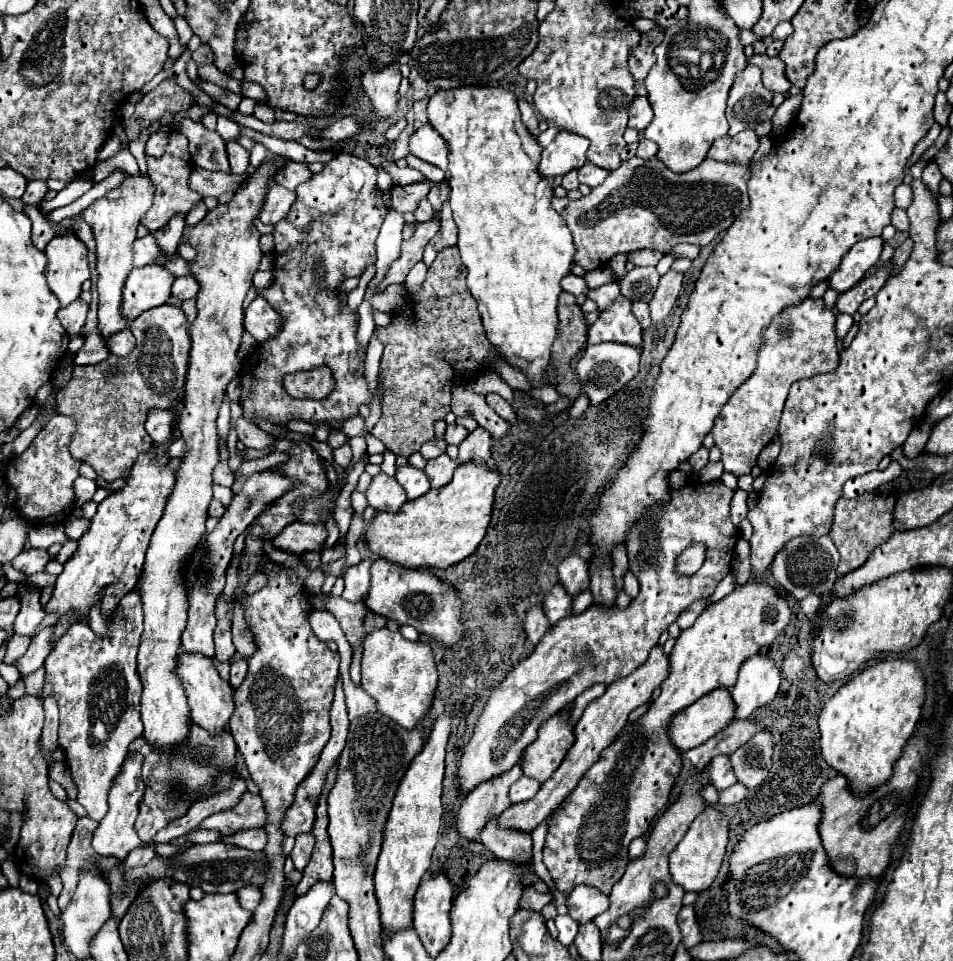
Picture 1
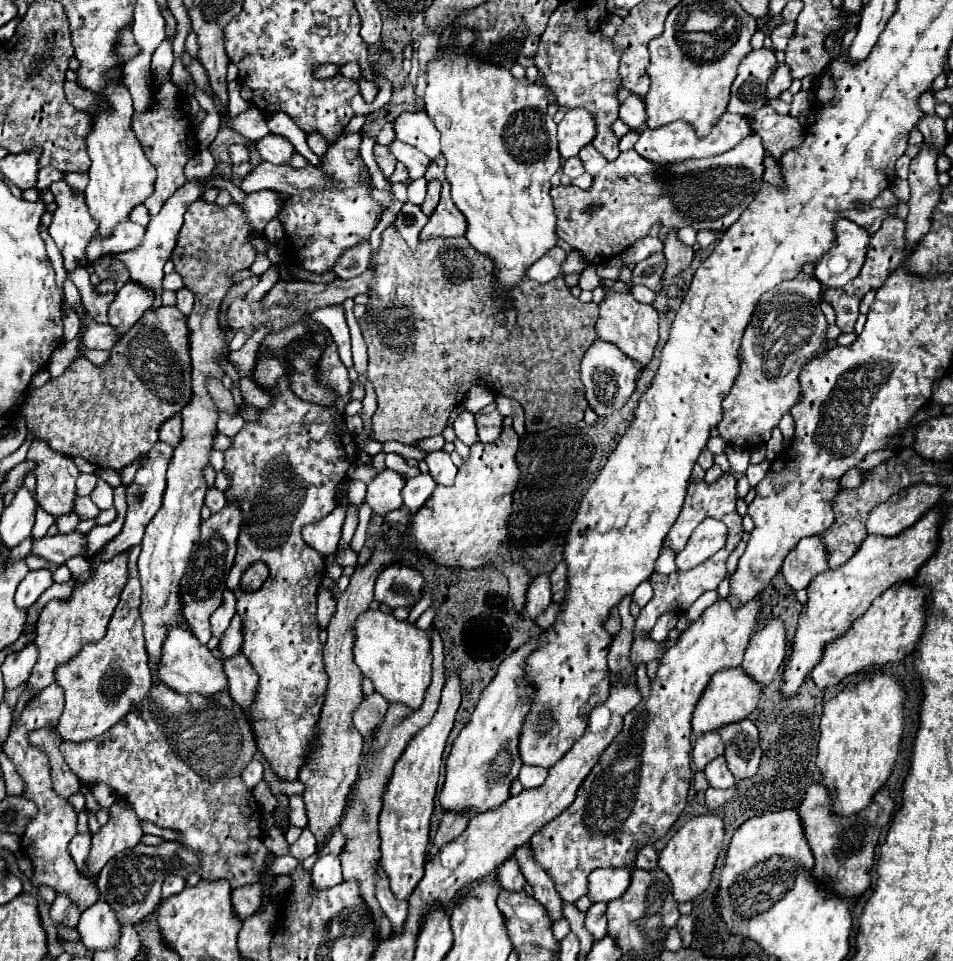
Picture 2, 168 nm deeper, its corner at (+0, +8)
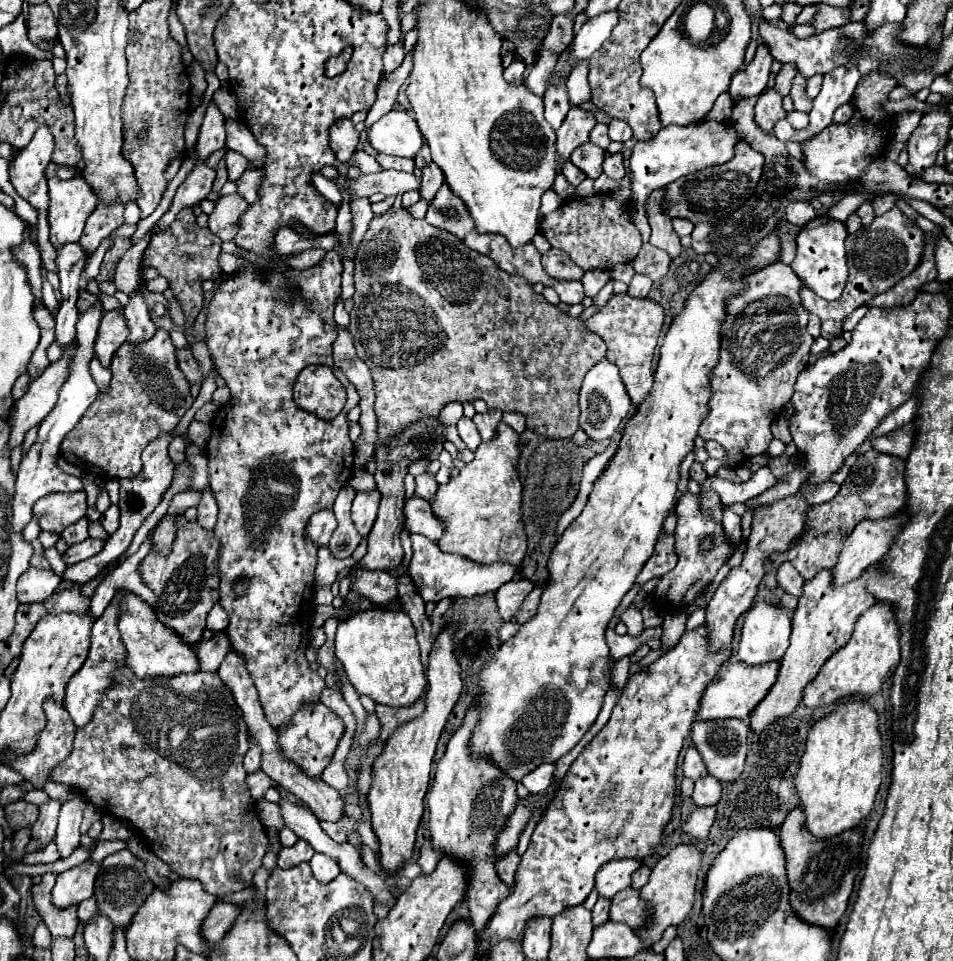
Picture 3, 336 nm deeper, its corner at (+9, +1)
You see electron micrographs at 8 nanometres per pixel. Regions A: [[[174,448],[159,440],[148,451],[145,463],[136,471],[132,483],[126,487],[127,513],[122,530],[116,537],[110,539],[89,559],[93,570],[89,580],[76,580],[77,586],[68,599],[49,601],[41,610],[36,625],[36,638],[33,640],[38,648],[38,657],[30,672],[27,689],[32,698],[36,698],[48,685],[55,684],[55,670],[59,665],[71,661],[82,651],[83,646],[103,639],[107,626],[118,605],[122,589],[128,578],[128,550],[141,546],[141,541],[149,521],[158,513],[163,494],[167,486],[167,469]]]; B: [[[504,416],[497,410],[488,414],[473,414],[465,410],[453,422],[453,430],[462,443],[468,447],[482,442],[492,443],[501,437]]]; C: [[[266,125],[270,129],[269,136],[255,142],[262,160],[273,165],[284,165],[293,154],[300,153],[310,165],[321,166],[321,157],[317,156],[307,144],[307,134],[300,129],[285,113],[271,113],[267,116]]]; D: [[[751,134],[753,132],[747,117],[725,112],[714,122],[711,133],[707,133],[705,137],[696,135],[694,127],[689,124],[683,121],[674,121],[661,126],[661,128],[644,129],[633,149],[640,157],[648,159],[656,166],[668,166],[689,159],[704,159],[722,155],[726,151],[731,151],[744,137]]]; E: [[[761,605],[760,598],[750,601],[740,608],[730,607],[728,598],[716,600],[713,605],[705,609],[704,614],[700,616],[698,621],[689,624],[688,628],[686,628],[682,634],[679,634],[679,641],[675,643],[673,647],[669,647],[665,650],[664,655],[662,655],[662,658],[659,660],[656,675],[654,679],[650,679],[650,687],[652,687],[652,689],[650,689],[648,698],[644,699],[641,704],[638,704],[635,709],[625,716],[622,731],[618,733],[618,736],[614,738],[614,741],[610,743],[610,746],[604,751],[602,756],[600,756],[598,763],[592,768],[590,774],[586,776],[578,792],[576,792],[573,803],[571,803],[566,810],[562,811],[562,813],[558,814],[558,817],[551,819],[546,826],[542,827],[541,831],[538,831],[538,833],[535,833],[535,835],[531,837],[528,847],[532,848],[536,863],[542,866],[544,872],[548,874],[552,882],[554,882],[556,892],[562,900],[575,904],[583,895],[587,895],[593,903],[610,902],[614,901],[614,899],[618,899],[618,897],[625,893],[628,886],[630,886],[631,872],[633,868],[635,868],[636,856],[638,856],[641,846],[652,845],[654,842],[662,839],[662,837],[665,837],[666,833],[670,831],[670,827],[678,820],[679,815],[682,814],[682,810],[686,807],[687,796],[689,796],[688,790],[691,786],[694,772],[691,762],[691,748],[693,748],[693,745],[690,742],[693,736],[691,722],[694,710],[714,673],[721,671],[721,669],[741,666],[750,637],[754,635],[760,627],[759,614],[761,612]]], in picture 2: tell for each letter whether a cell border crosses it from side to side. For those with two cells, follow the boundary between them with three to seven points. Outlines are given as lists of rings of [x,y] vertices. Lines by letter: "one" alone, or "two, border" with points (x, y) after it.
A: two, border (126, 552), (119, 552), (108, 560), (94, 557)
B: two, border (475, 414), (474, 420), (479, 441)
C: two, border (271, 133), (283, 135), (291, 143), (295, 151)
D: one
E: two, border (633, 867), (610, 866), (598, 867), (592, 870), (588, 875), (587, 894)

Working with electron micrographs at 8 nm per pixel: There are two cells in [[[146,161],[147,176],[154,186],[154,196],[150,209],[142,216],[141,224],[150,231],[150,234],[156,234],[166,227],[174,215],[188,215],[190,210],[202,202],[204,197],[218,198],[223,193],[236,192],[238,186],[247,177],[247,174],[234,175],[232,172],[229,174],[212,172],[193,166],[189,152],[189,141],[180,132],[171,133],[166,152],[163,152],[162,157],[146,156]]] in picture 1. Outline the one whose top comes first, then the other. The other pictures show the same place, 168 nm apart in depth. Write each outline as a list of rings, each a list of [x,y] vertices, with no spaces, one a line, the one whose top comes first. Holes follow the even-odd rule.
[[[171,133],[166,152],[163,152],[162,157],[146,156],[146,161],[147,176],[154,186],[154,196],[150,209],[142,216],[141,224],[150,231],[150,234],[156,234],[168,225],[174,215],[188,215],[194,206],[202,202],[203,197],[189,189],[189,171],[193,168],[193,161],[189,152],[189,141],[182,133]]]
[[[193,166],[189,171],[189,189],[199,193],[203,198],[210,196],[218,198],[223,193],[236,192],[246,177],[247,174],[212,172]]]

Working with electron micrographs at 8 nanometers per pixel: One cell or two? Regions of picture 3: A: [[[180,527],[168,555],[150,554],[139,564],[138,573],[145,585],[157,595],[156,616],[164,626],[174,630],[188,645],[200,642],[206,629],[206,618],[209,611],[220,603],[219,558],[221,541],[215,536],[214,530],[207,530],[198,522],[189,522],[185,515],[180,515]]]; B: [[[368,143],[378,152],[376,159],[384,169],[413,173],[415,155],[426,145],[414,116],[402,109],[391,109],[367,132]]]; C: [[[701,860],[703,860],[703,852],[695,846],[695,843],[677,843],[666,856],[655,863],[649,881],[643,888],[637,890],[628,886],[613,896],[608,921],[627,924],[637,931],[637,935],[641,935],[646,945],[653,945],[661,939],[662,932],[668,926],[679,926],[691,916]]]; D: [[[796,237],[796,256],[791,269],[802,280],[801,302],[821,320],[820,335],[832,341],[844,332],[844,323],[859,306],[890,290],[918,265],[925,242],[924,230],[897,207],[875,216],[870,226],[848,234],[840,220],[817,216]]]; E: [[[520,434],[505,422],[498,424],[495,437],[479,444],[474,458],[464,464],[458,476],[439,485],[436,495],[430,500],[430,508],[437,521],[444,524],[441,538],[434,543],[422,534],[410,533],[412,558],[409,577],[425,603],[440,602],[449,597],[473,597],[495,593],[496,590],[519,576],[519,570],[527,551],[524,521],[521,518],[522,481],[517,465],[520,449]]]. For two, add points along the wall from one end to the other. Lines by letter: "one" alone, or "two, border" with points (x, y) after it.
A: one
B: two, border (378, 153), (396, 155), (413, 158)
C: two, border (639, 890), (640, 895), (651, 907), (653, 915), (648, 925), (637, 931)
D: two, border (848, 234), (844, 241), (848, 275), (838, 297), (834, 300), (827, 300), (804, 285)
E: two, border (437, 543), (442, 551), (459, 553), (476, 563), (490, 564), (503, 561), (518, 570)

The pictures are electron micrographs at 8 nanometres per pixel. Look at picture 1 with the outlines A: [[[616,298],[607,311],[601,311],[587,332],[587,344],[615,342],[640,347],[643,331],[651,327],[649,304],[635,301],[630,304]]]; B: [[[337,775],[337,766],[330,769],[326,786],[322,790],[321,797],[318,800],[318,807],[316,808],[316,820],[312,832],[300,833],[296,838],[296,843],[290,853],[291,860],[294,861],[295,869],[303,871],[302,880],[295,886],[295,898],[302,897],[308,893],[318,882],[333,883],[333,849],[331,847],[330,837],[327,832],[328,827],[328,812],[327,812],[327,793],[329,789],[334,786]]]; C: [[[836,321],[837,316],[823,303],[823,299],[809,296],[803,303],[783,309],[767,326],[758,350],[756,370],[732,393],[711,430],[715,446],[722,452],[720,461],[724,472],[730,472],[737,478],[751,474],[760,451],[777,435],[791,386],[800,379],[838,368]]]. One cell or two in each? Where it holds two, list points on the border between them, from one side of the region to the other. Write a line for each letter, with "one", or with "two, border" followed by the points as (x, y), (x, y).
A: two, border (630, 304), (631, 312), (643, 330)
B: two, border (312, 832), (315, 842), (310, 858), (303, 870)
C: one

